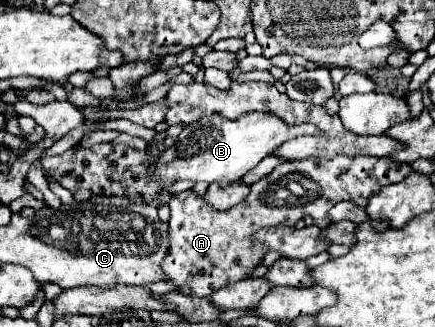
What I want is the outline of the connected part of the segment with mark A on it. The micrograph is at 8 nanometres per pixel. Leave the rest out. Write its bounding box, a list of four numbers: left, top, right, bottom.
[162,155,410,297]

